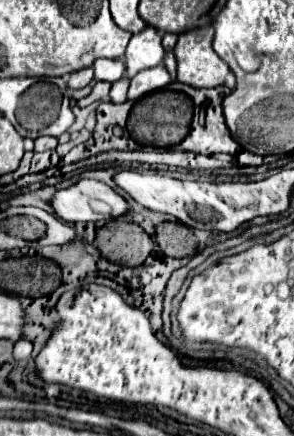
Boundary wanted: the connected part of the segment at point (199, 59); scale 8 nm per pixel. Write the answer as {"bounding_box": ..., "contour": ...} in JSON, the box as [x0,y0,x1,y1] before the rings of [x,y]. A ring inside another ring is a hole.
{"bounding_box":[174,27,230,87],"contour":[[[196,27],[178,37],[174,47],[178,59],[178,81],[192,87],[218,87],[230,67],[212,49],[214,27]]]}

